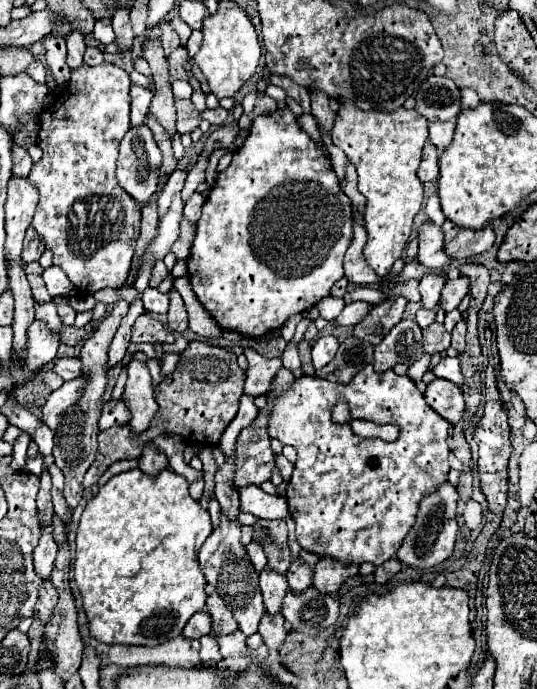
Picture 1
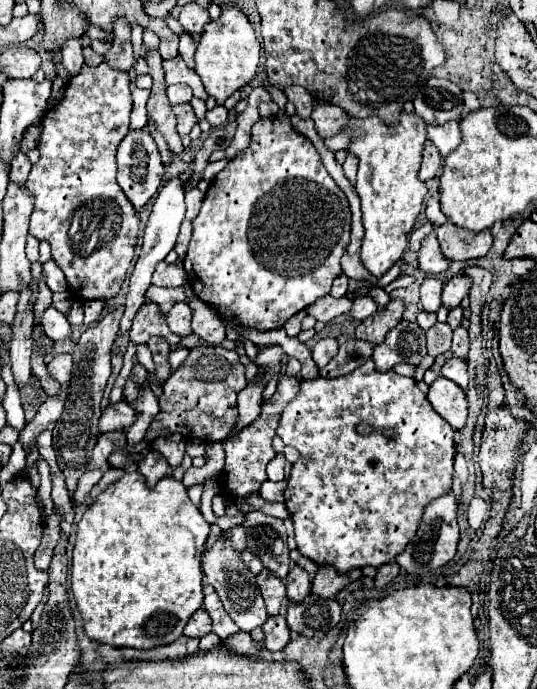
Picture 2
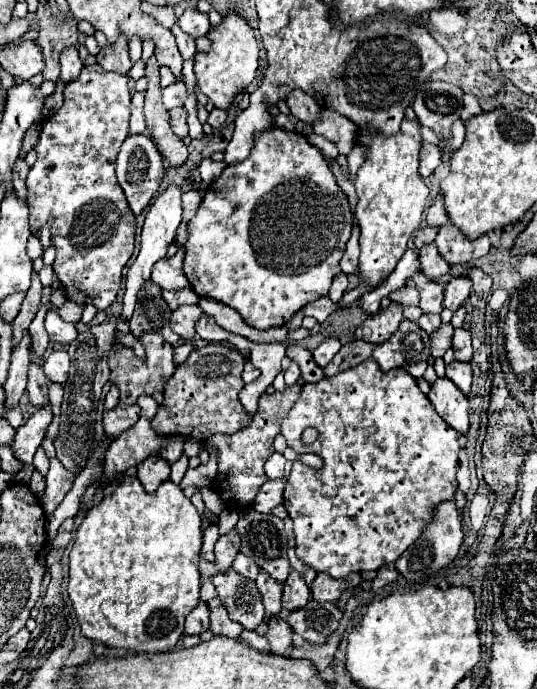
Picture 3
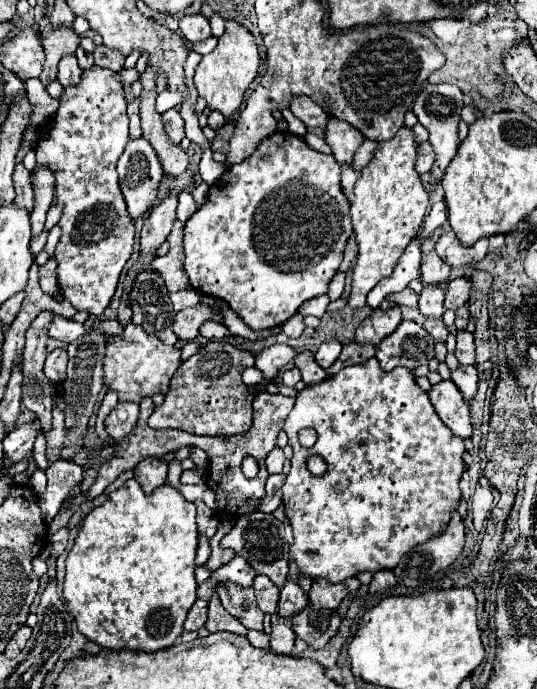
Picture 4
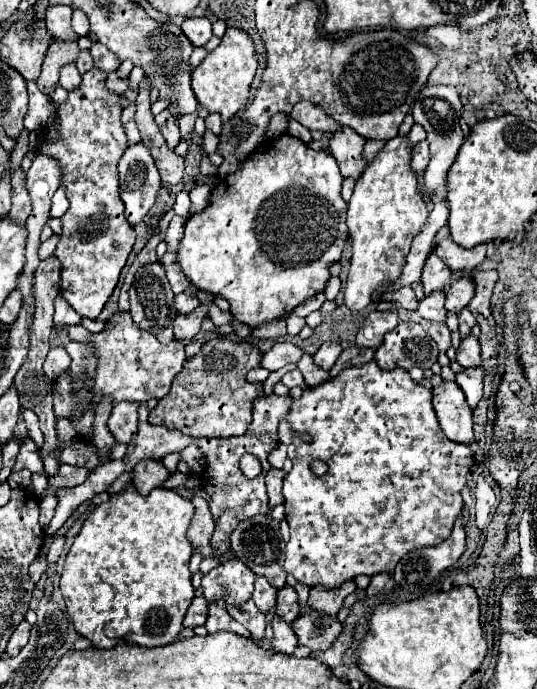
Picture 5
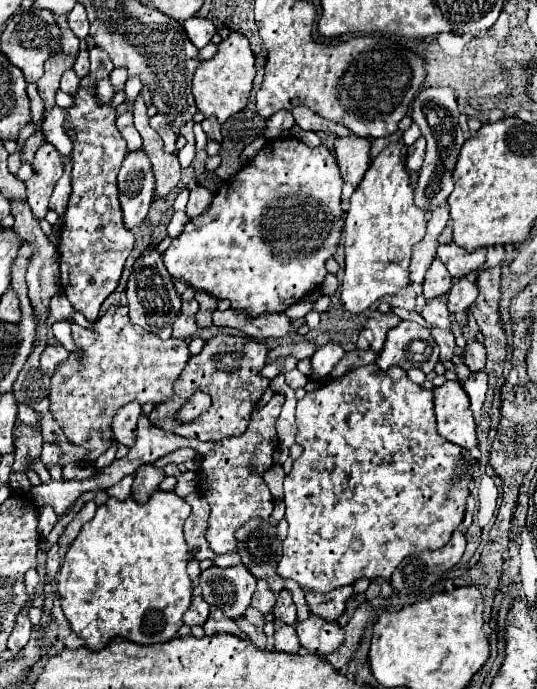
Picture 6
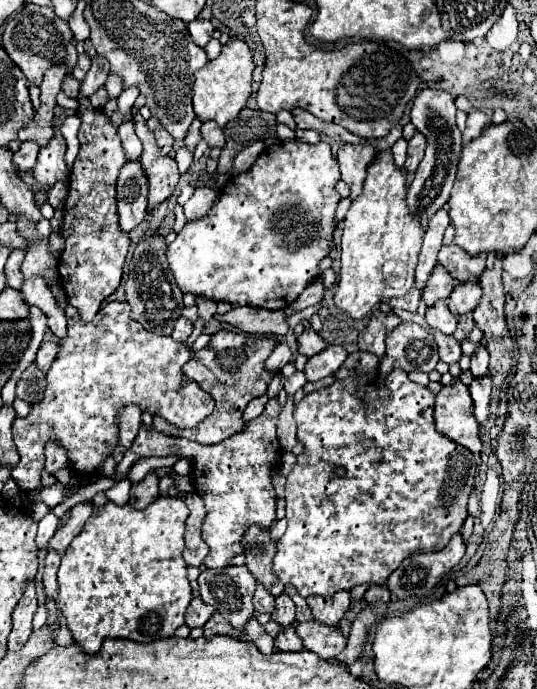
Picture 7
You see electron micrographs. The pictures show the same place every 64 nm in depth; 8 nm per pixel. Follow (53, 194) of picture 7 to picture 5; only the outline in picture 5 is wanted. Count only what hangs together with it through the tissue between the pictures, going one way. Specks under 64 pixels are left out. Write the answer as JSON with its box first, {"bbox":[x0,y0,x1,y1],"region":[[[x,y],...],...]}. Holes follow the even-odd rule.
{"bbox":[50,190,68,218],"region":[[[56,190],[54,198],[52,198],[52,208],[50,208],[50,218],[60,218],[64,216],[64,212],[68,210],[68,200],[66,200],[66,192],[64,190]]]}

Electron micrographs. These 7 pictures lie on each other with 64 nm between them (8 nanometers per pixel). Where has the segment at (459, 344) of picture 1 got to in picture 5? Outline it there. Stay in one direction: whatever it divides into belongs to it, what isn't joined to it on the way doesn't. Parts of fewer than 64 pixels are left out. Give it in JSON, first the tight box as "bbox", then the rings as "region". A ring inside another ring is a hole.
{"bbox":[456,334,480,368],"region":[[[472,334],[462,338],[458,350],[456,350],[456,360],[462,368],[470,368],[470,366],[480,366],[480,344],[478,338],[474,338]]]}

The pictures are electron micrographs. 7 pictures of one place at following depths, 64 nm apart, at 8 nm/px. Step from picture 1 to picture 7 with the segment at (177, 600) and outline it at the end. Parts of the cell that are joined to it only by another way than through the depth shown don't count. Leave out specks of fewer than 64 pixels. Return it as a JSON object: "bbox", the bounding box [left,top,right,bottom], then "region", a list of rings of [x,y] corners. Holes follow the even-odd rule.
{"bbox":[58,494,192,654],"region":[[[160,494],[144,510],[134,510],[130,504],[118,506],[106,502],[94,508],[84,530],[68,546],[58,570],[58,608],[66,618],[76,644],[96,654],[106,638],[128,638],[136,642],[154,642],[174,636],[176,628],[184,624],[184,612],[192,600],[192,588],[186,580],[184,550],[184,522],[190,510],[182,498]]]}

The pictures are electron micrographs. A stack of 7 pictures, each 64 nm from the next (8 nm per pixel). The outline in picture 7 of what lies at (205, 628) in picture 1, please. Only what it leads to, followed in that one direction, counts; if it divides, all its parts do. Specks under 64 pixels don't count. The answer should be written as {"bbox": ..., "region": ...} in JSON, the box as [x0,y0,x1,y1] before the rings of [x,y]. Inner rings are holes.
{"bbox":[186,596,212,628],"region":[[[196,596],[196,598],[190,602],[188,610],[186,610],[186,626],[188,626],[188,628],[204,626],[210,616],[212,616],[212,608],[210,608],[208,604],[204,604],[200,596]]]}

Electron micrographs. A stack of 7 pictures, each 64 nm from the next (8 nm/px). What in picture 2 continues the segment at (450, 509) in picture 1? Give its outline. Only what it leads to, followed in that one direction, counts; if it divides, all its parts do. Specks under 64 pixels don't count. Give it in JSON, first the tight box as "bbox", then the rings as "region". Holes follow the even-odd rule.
{"bbox":[396,492,460,576],"region":[[[452,492],[432,500],[424,508],[424,516],[420,520],[416,536],[408,542],[404,552],[400,552],[396,556],[396,562],[400,564],[400,568],[404,568],[408,574],[424,576],[424,574],[428,574],[428,570],[436,570],[436,568],[444,566],[446,562],[450,562],[454,558],[458,538],[460,538],[460,528],[458,528],[458,522],[456,522],[456,508],[458,508],[458,502],[456,502]]]}

